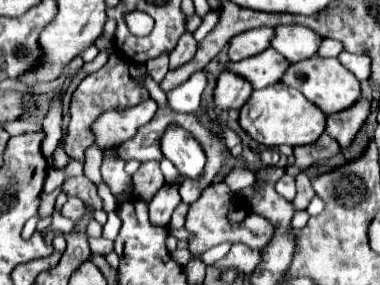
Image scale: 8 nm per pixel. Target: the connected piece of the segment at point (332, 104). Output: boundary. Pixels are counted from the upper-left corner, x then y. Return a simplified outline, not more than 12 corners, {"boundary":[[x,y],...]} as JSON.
{"boundary":[[339,59],[293,63],[281,79],[327,115],[359,97]]}

